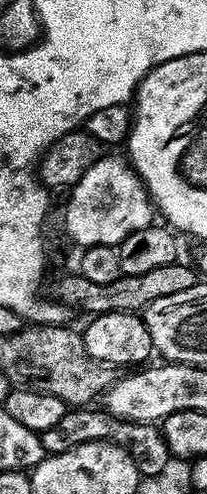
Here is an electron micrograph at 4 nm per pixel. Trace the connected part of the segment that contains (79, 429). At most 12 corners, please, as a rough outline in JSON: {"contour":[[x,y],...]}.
{"contour":[[71,406],[39,433],[43,451],[107,440],[133,458],[140,477],[172,454],[155,422]]}

